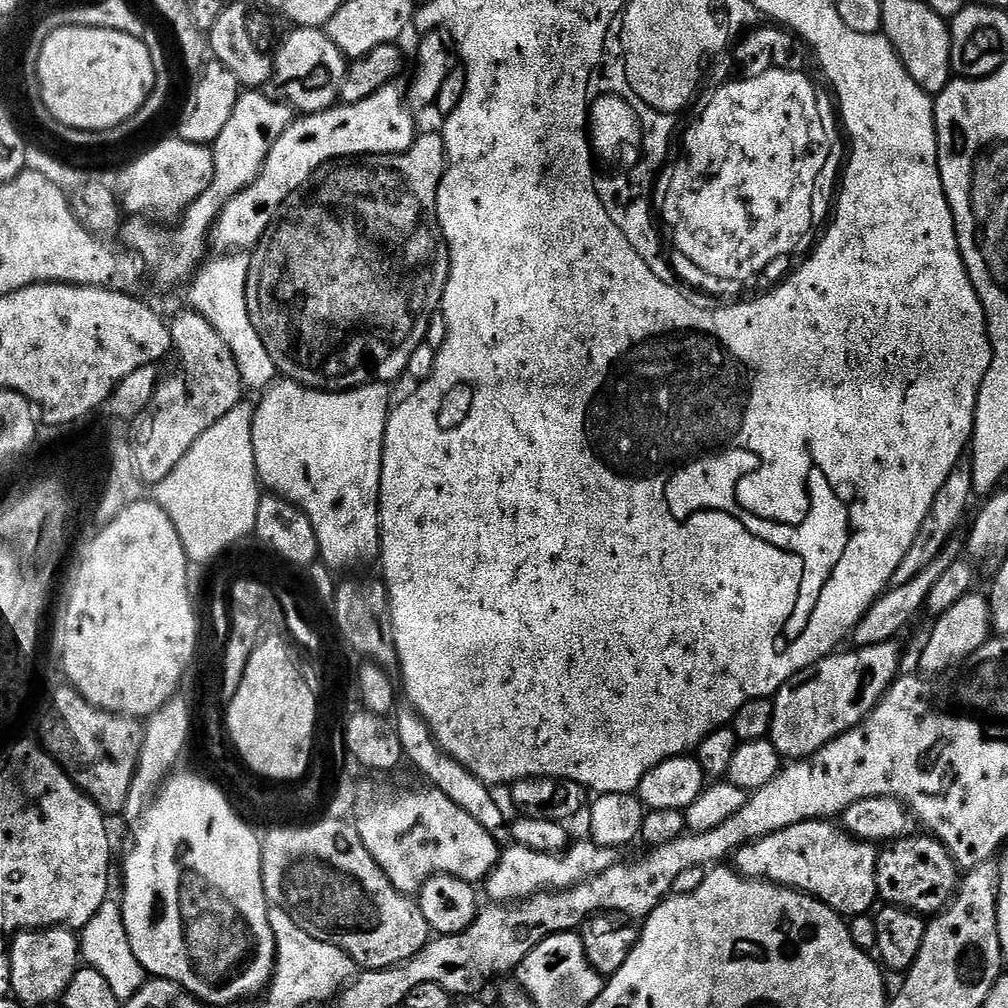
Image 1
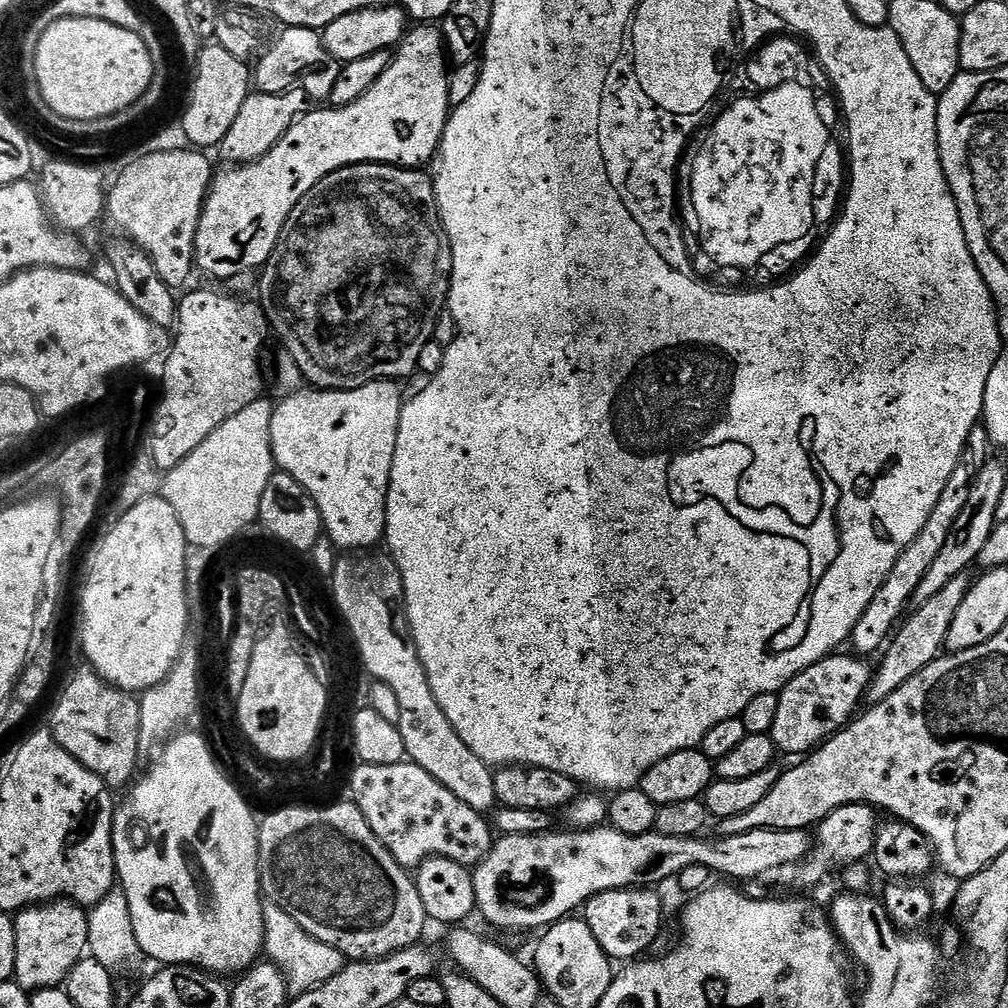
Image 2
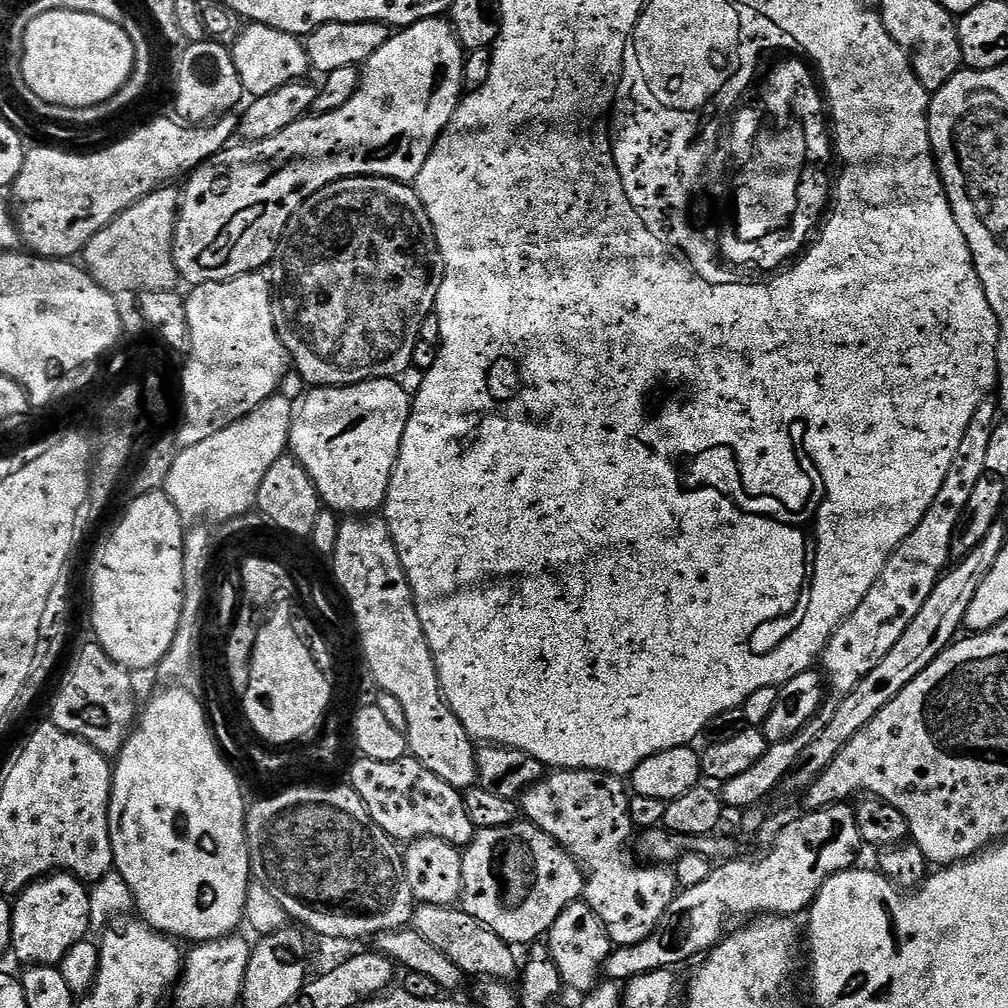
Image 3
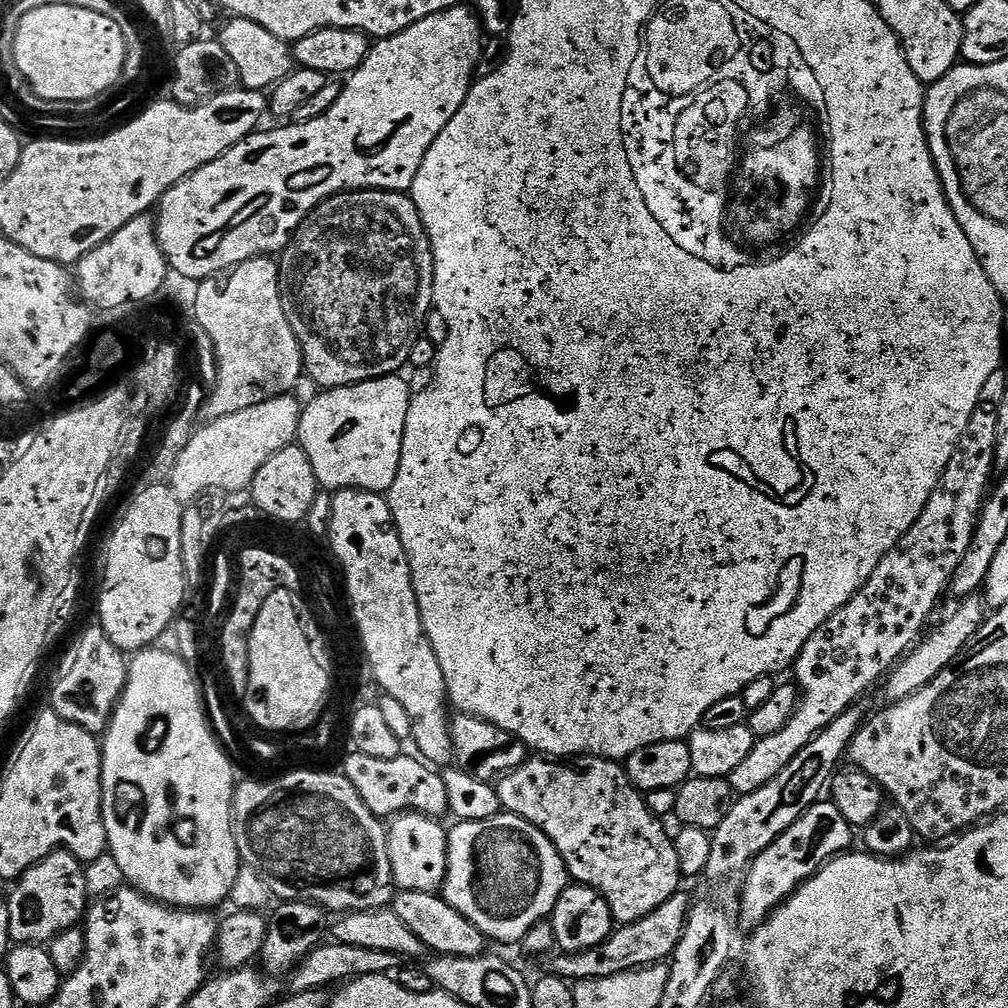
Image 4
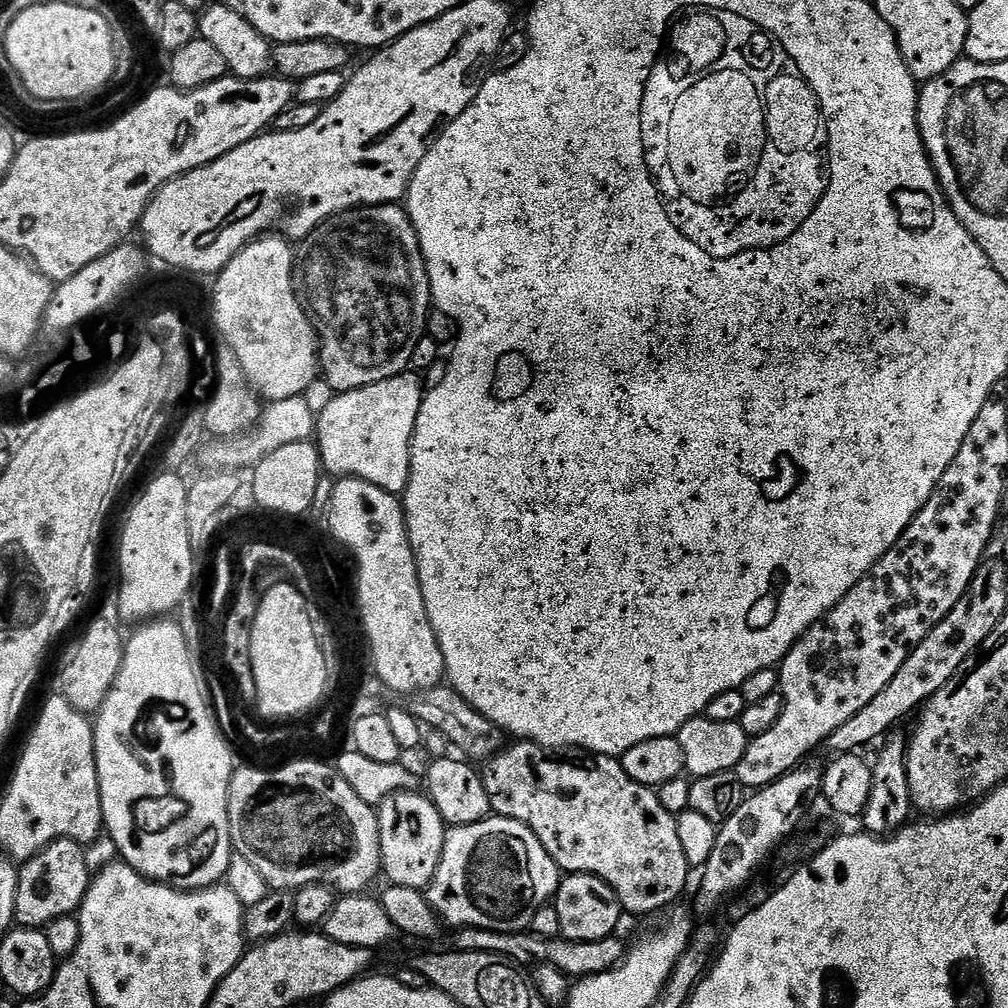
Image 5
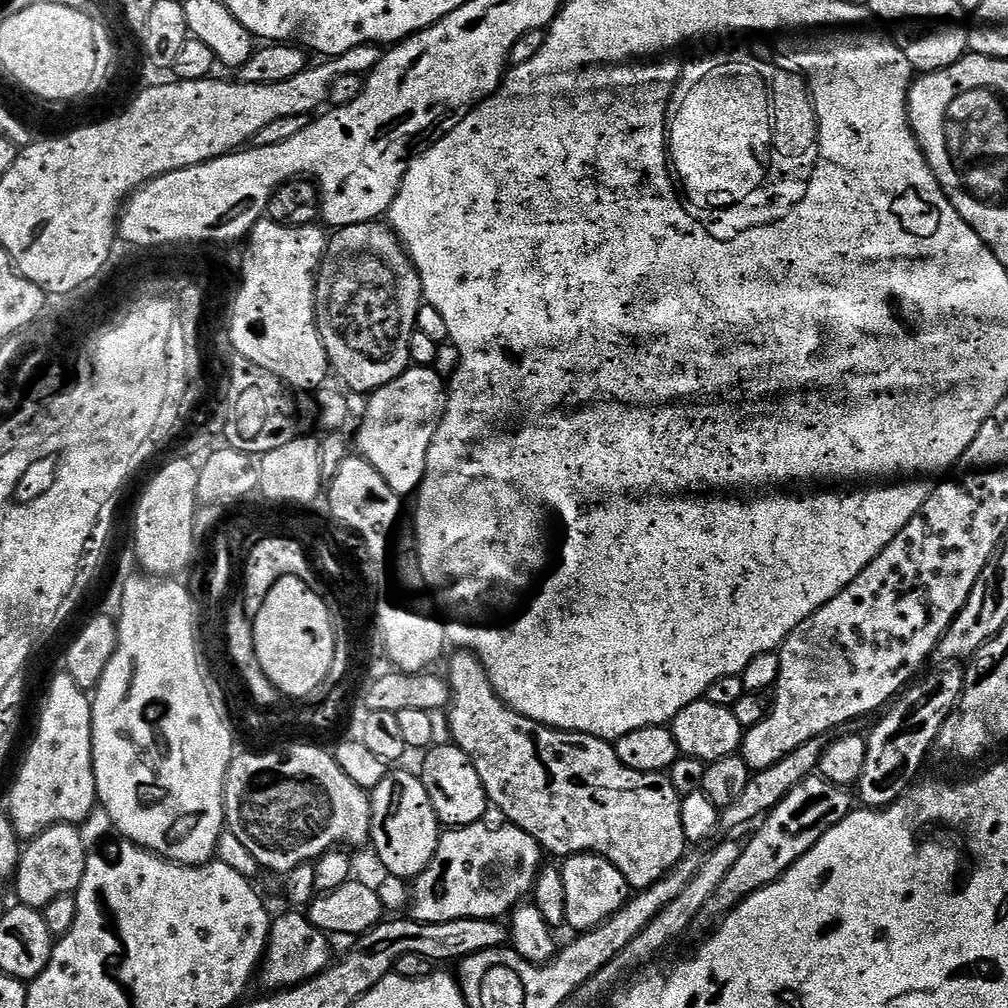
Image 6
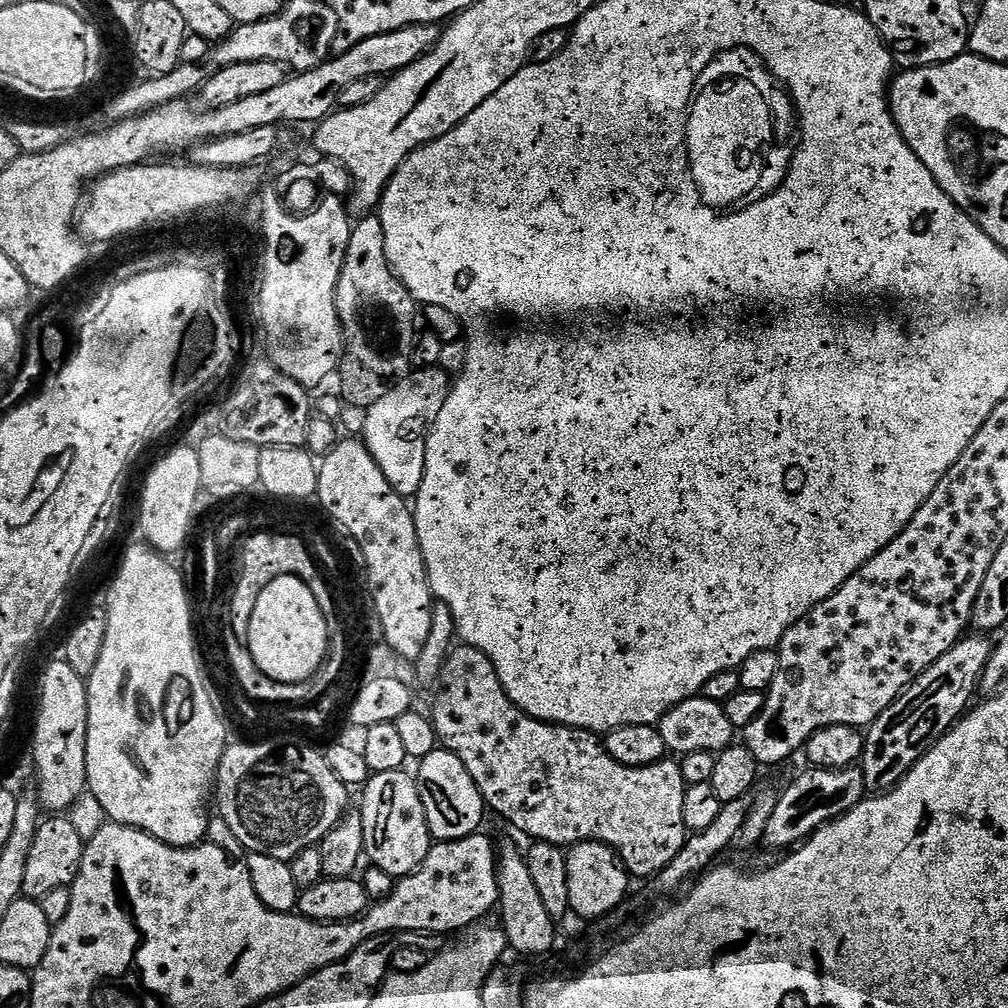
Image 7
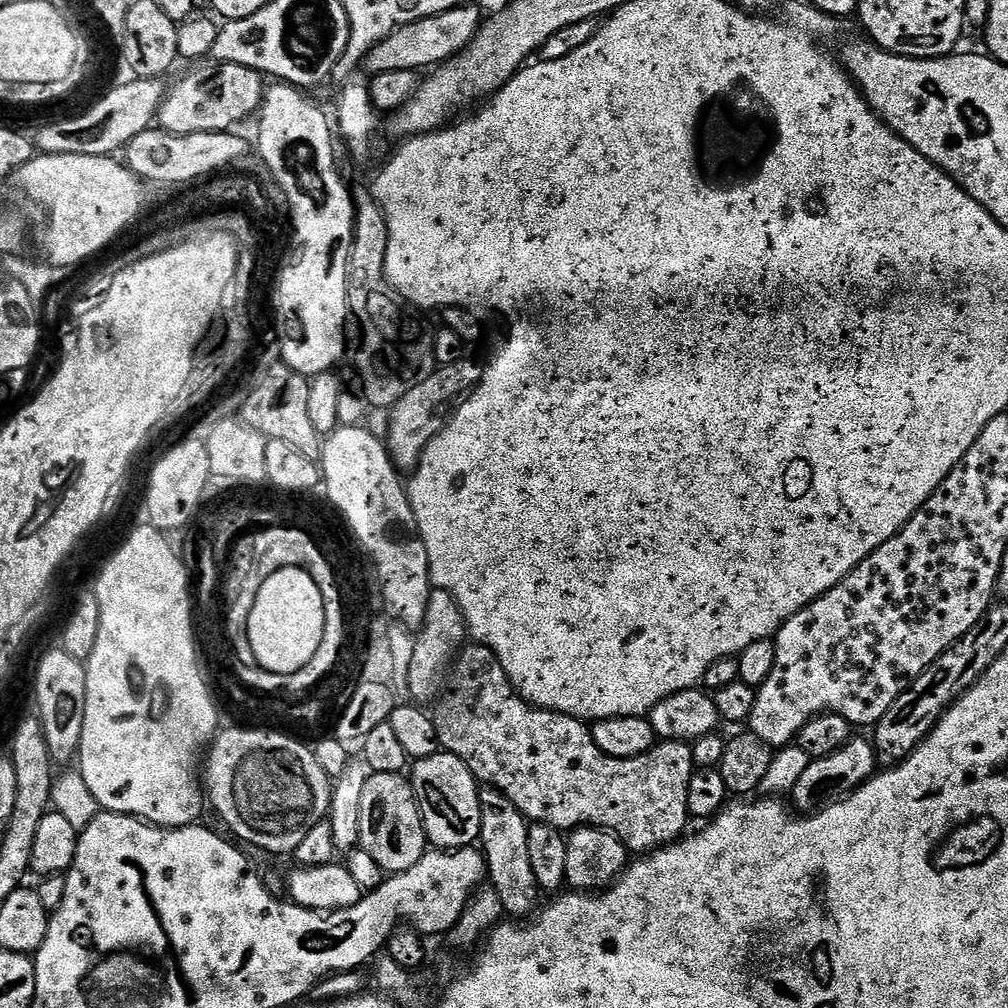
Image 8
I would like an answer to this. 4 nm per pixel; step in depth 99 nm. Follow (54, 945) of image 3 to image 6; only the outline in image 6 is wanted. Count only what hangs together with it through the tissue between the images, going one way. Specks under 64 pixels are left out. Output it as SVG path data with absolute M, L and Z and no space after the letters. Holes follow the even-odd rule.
M55 824L23 845L14 889L25 908L42 910L56 898L76 893L86 870L90 849L82 846L80 829L74 824Z

